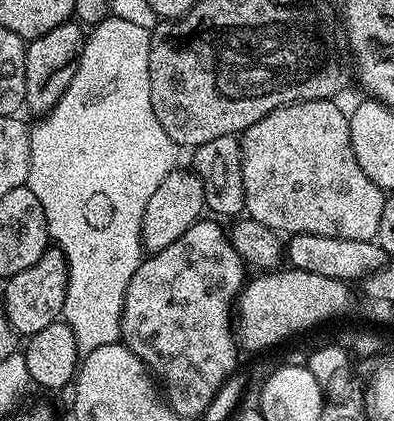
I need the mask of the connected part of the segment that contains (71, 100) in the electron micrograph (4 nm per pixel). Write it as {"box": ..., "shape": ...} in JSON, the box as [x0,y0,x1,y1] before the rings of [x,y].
{"box":[27,17,177,354],"shape":[[[106,17],[102,23],[94,26],[86,34],[83,42],[83,54],[81,63],[73,75],[73,83],[61,95],[61,99],[48,113],[42,114],[39,121],[31,129],[31,150],[29,151],[29,175],[27,176],[27,188],[37,195],[41,202],[41,211],[45,211],[45,223],[47,224],[48,238],[59,248],[67,260],[67,270],[69,279],[67,280],[67,290],[65,291],[65,303],[63,304],[62,320],[66,321],[69,331],[73,331],[73,339],[77,339],[77,347],[80,354],[86,354],[105,347],[106,344],[118,342],[121,337],[121,311],[125,303],[125,291],[129,287],[129,279],[133,279],[133,271],[145,256],[143,247],[143,220],[145,219],[145,207],[149,199],[153,196],[153,191],[165,183],[165,175],[177,167],[175,152],[177,146],[169,135],[165,135],[165,127],[157,119],[153,111],[153,99],[151,98],[151,88],[149,87],[149,47],[151,46],[151,30],[145,27],[137,27],[133,23],[128,23],[126,19],[116,17]]]}

